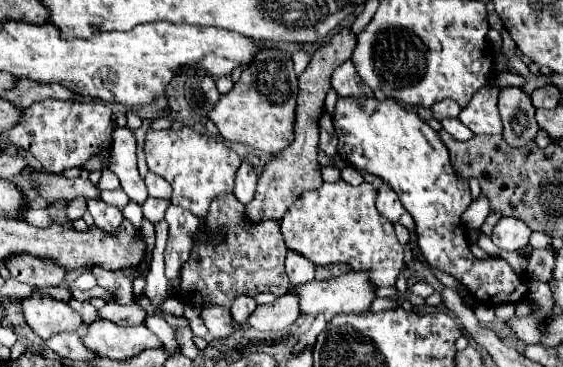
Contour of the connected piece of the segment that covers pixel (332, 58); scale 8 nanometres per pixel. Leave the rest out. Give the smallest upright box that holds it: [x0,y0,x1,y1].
[245,30,357,222]

